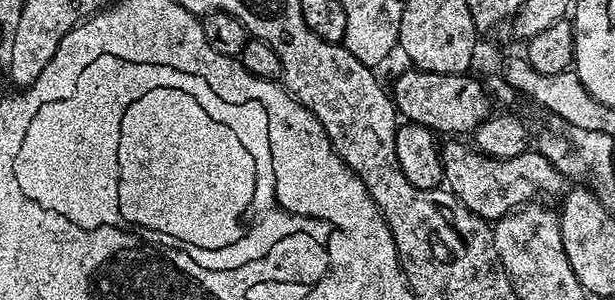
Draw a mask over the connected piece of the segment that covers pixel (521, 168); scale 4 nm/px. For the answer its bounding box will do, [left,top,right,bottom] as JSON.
[441,140,564,223]

